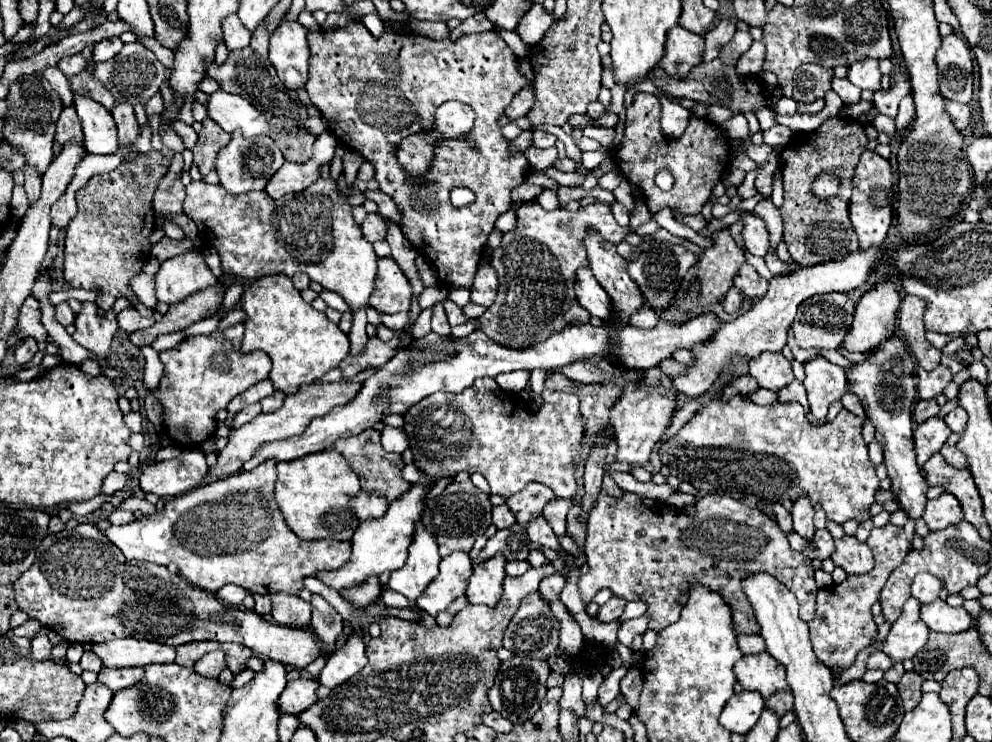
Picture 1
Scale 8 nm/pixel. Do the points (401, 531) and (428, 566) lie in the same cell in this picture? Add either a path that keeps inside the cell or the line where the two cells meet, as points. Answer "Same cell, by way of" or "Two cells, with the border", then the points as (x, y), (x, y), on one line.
Two cells, with the border (392, 573), (395, 573), (396, 570), (399, 570), (406, 563), (408, 548), (410, 547), (413, 531), (415, 530), (415, 523), (421, 519)

